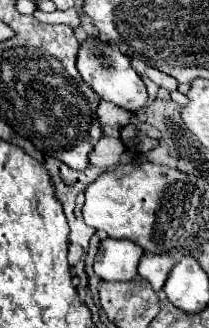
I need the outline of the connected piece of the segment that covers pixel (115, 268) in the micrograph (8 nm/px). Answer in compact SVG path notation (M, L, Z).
M105 238L97 250L93 270L105 282L129 282L137 276L137 264L143 256L139 244L131 240Z

